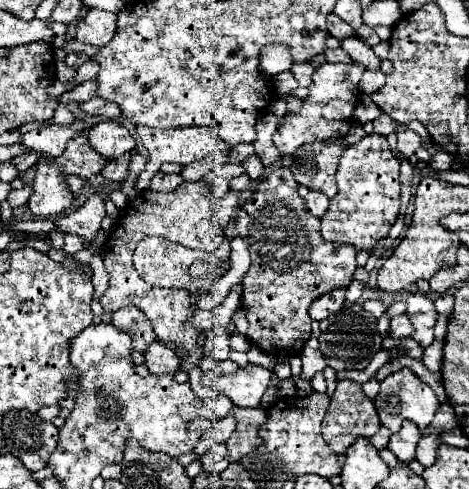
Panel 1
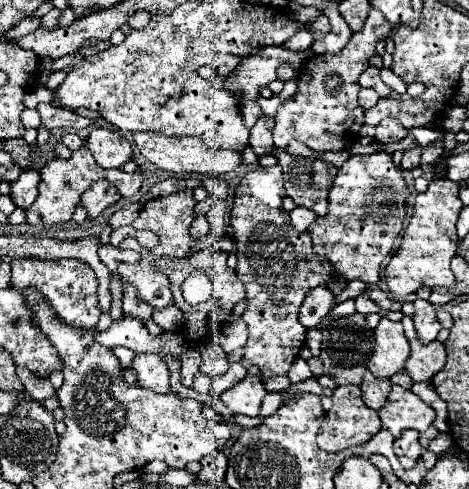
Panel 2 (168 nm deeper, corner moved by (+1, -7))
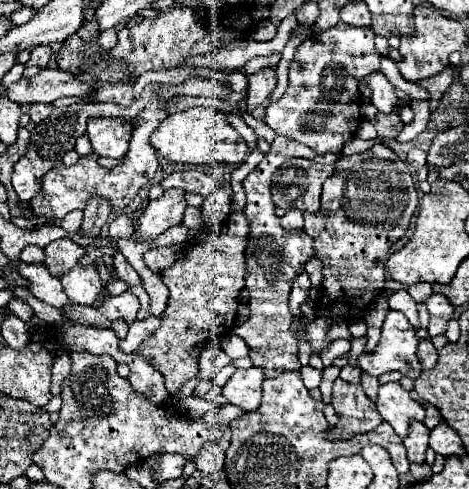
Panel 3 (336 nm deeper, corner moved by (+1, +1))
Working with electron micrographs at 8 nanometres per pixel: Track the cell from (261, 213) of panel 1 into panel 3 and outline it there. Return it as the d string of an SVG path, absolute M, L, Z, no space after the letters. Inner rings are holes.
M267 152L261 164L245 178L243 188L247 194L245 216L251 220L251 234L247 244L247 290L249 290L249 308L251 316L243 324L235 324L233 332L241 336L249 346L249 358L253 366L261 366L265 370L265 378L279 376L279 372L301 370L297 350L299 344L293 338L289 326L293 322L293 314L289 312L287 300L291 292L291 280L299 274L309 258L313 258L313 240L305 236L305 232L285 232L279 224L279 216L275 216L275 206L271 200L271 176L279 168L285 158L279 152Z

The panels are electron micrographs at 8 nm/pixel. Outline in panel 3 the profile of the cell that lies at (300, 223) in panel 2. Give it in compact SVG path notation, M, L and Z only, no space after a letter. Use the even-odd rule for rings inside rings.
M289 210L281 218L281 226L285 230L301 230L303 228L303 212L301 210Z

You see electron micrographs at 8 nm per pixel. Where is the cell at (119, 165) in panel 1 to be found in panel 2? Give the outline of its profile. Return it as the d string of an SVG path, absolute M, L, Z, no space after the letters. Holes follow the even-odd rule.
M97 180L83 196L81 202L87 208L89 218L97 218L107 206L115 204L121 198L121 194L117 192L117 188L113 184L109 184L107 180Z

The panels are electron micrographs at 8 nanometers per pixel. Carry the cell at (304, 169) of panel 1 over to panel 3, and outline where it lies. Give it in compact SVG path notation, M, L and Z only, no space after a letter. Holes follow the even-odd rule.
M305 158L285 160L271 180L271 198L277 208L301 208L317 212L321 186L335 172L333 166L317 164Z

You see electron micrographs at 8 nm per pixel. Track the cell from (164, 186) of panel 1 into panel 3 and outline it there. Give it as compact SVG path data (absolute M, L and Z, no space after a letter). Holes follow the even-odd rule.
M185 170L185 172L173 172L171 176L167 176L165 180L161 180L161 186L163 188L179 188L183 192L195 192L195 194L207 198L219 184L207 172Z

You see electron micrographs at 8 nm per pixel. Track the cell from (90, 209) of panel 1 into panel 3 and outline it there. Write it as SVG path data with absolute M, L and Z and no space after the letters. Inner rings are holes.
M27 246L27 248L23 250L23 254L21 254L21 260L23 260L23 262L37 262L37 264L41 264L41 260L43 260L43 250L37 248L37 246Z

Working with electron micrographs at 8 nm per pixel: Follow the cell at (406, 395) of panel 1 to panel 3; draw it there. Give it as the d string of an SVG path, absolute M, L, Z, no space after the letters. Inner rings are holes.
M387 382L379 388L377 410L401 438L407 436L411 420L425 420L425 408L399 382Z

